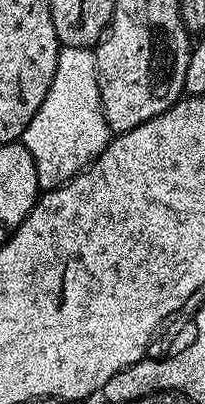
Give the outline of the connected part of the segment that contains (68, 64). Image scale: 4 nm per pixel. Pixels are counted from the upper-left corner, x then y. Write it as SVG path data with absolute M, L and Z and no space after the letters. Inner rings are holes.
M81 47L60 48L57 55L57 71L53 71L53 83L49 83L49 91L37 107L37 115L29 119L29 127L25 127L21 144L33 155L33 163L37 167L37 183L40 190L55 189L76 177L82 169L101 155L101 151L111 140L113 134L107 126L101 103L101 91L97 79L97 59L91 49Z

